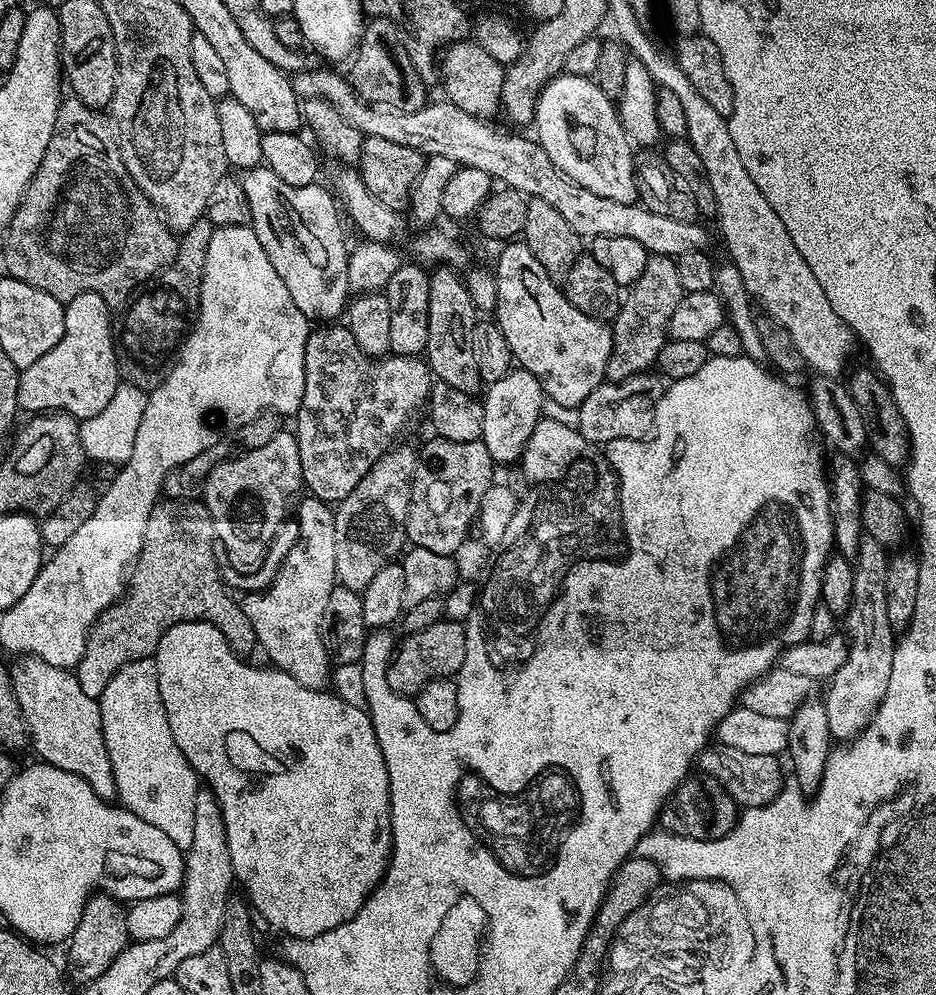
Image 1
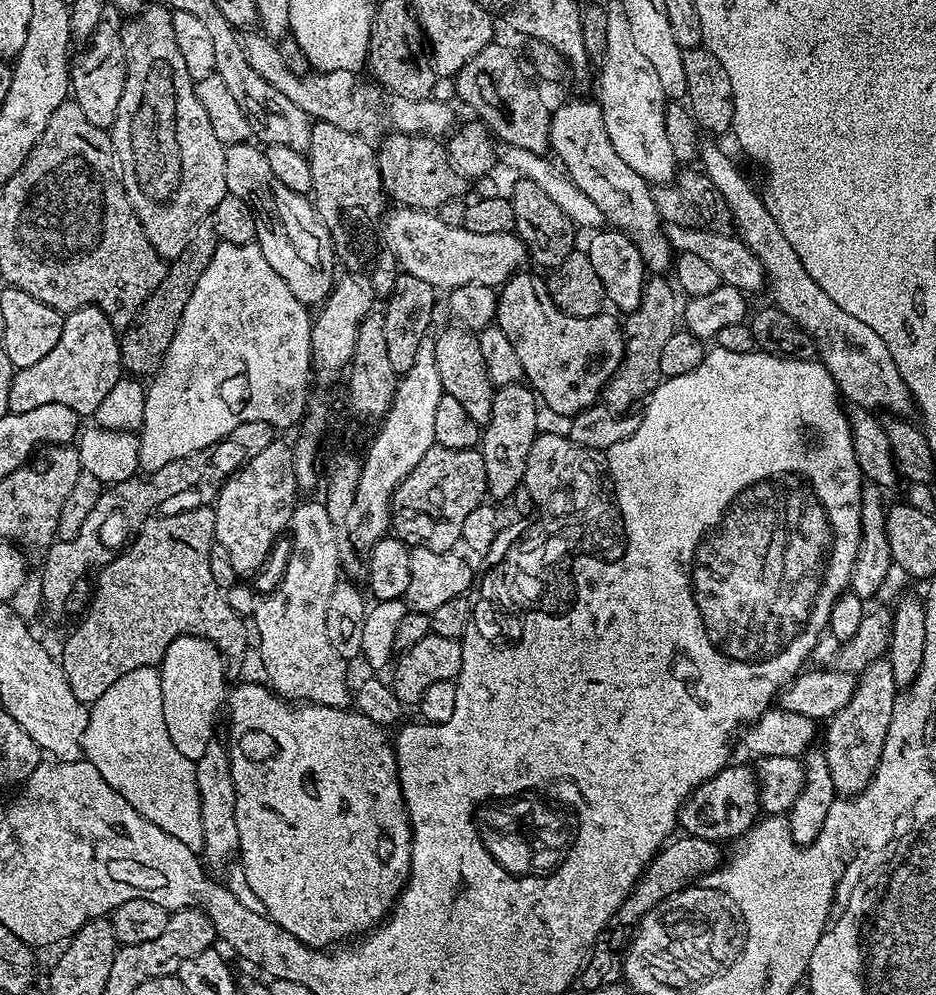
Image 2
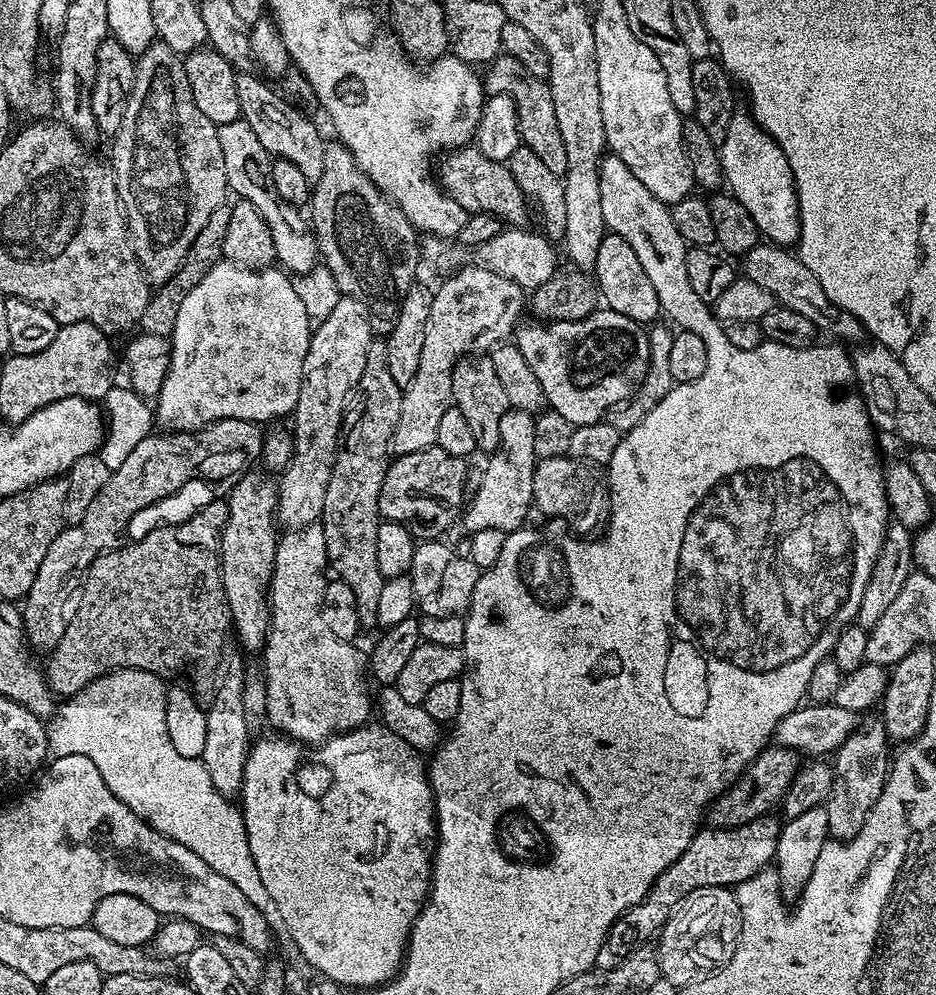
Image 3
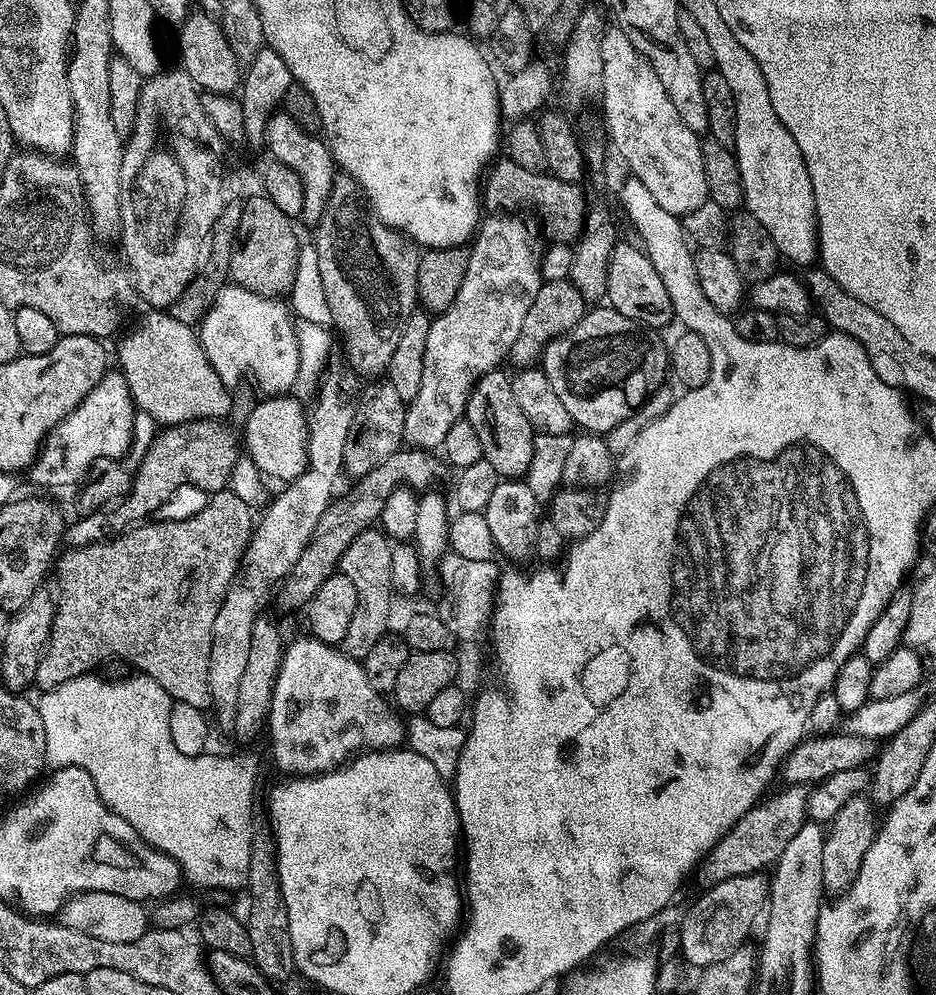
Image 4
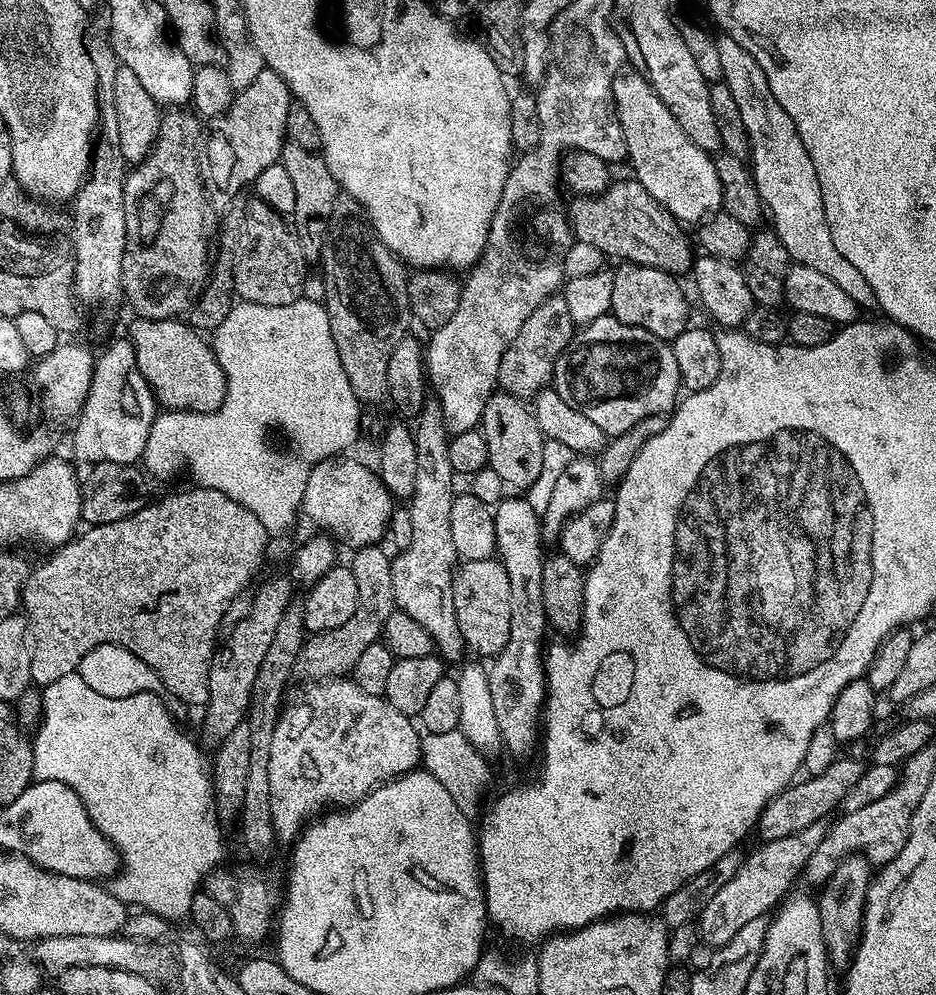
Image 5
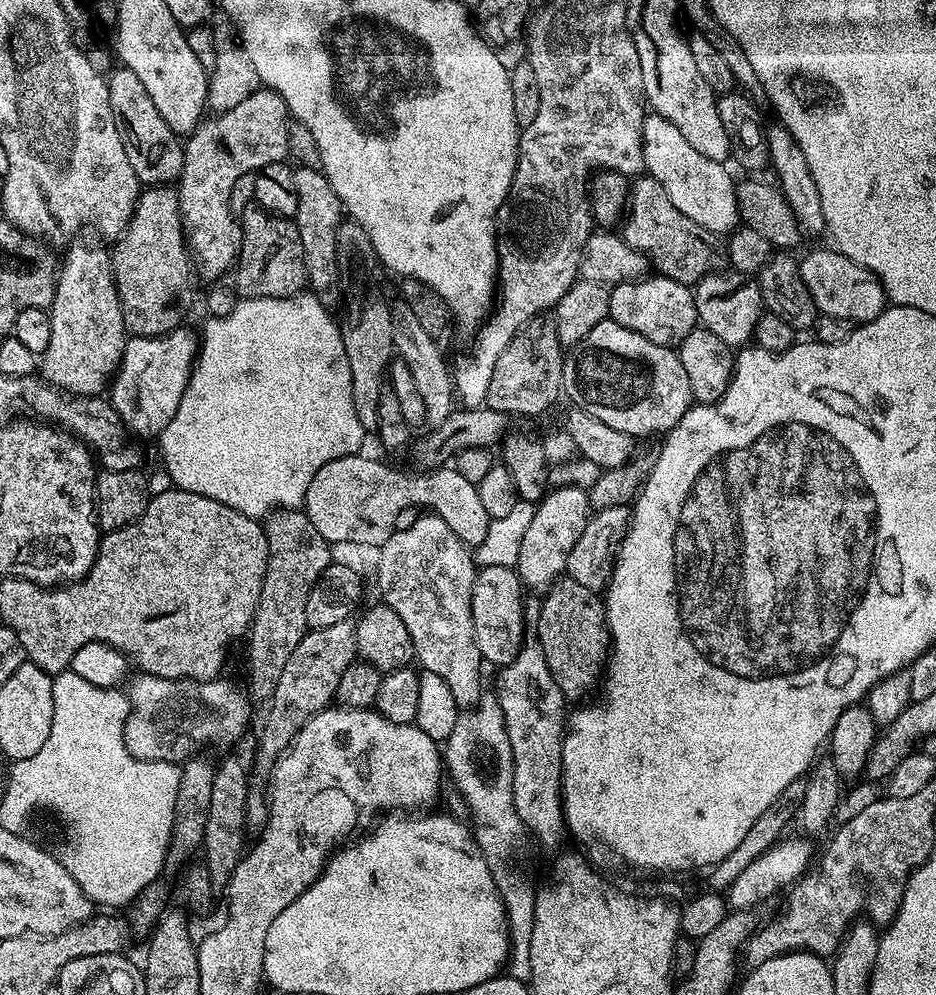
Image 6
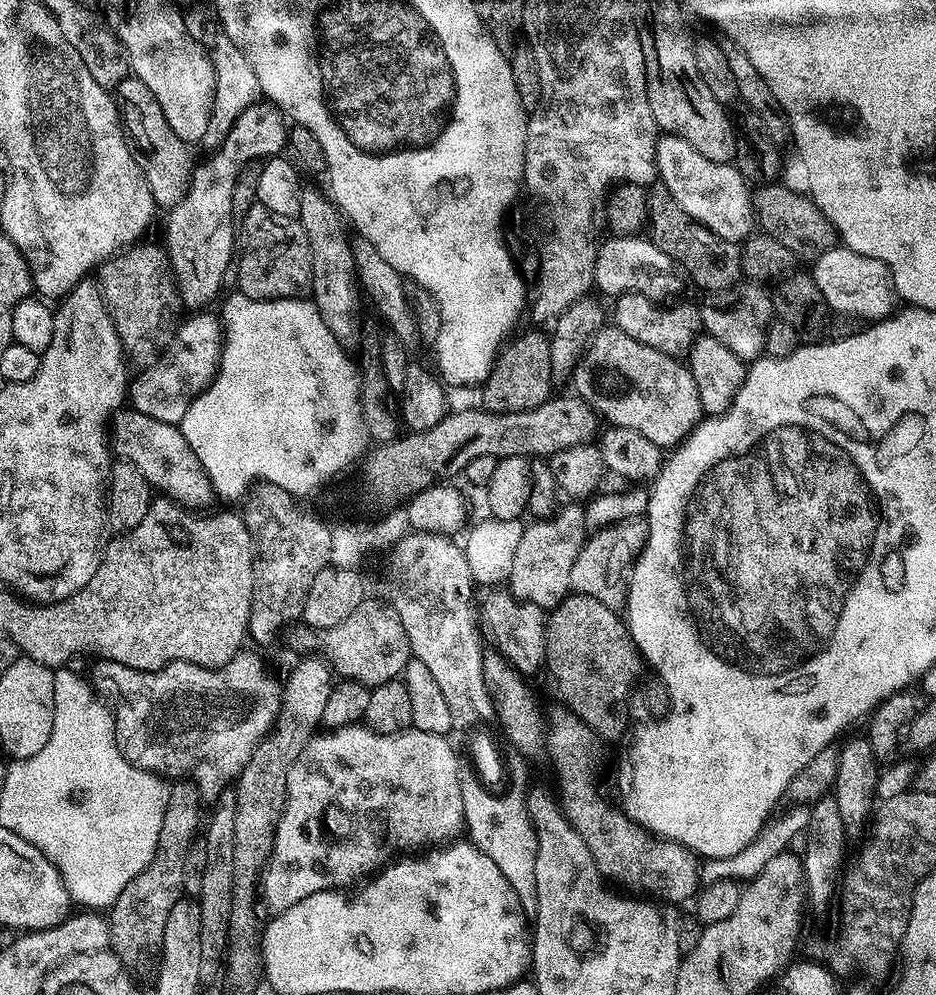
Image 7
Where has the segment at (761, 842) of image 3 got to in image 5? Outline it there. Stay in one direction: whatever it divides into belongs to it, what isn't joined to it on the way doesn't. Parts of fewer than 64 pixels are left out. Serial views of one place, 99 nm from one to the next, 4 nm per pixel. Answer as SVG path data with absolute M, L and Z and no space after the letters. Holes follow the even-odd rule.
M841 755L826 768L825 772L818 776L809 775L807 778L788 785L779 795L775 796L765 806L762 814L757 820L756 832L760 834L761 841L784 838L804 828L811 826L814 822L825 819L827 812L841 807L842 801L850 790L854 790L858 778L862 778L866 767L865 761L854 760L848 756Z

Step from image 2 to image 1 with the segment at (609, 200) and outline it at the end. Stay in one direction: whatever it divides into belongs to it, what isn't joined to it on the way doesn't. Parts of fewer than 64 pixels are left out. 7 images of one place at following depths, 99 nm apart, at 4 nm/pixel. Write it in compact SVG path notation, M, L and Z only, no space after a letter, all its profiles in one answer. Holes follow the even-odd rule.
M567 74L553 76L536 100L535 128L535 139L564 176L602 198L614 198L614 202L623 204L637 203L633 145L621 124L617 105L594 79Z

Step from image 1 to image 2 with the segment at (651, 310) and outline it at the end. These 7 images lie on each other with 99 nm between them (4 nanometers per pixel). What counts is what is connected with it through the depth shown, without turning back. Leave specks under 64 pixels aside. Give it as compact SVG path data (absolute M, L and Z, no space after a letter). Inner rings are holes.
M656 274L645 283L644 298L626 320L626 341L624 343L624 361L620 369L608 380L602 393L602 400L613 413L628 414L635 404L643 405L652 391L659 386L662 370L662 350L666 342L681 331L684 324L685 297L671 279Z

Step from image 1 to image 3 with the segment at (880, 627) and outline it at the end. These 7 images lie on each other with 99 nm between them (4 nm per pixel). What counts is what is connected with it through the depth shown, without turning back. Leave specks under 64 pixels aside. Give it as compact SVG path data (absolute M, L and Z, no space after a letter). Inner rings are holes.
M881 721L856 729L834 754L831 794L825 803L830 836L841 842L861 832L890 771L890 741Z

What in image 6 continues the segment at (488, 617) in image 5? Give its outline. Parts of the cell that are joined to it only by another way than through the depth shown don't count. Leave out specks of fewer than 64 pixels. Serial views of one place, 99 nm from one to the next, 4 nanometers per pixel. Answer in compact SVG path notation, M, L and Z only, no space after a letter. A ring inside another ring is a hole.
M486 565L477 571L472 587L472 617L481 661L488 663L489 660L495 666L503 666L518 654L520 645L526 639L525 597L520 596L520 592L522 585L515 567Z

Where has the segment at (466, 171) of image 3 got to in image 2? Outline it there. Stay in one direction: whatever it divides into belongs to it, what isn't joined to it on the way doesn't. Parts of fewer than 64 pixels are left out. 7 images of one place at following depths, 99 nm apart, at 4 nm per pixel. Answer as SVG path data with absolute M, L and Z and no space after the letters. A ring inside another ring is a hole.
M393 131L392 136L384 140L384 145L379 145L378 159L380 161L380 177L384 183L385 193L396 199L397 205L405 208L422 208L425 210L440 210L444 204L459 201L460 195L467 190L469 181L457 172L448 162L447 147L439 139L423 134L409 134L407 132Z

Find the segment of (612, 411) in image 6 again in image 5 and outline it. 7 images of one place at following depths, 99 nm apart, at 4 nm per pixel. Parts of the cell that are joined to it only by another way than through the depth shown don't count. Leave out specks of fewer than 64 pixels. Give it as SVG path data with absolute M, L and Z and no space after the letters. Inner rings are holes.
M611 314L583 325L573 335L572 341L569 342L566 351L556 360L556 365L552 371L552 384L555 387L556 393L562 398L562 402L570 402L570 406L574 406L574 410L586 414L586 418L590 418L590 422L594 422L594 426L598 426L598 430L602 430L605 437L608 438L630 430L630 426L634 426L634 422L642 422L642 418L650 418L650 414L671 413L677 407L678 397L682 392L680 375L678 374L678 361L674 358L674 350L671 343L667 340L660 340L654 334L650 334L650 330L642 330L638 326L623 324L617 316Z

